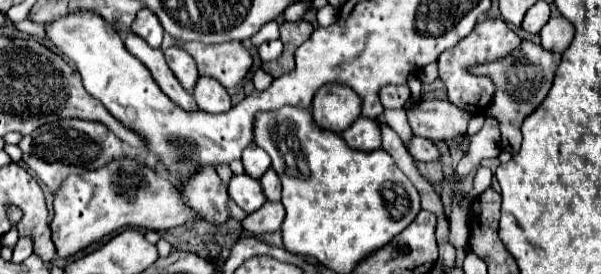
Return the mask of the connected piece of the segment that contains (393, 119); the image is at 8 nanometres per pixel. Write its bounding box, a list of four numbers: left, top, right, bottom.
[383,109,413,143]

